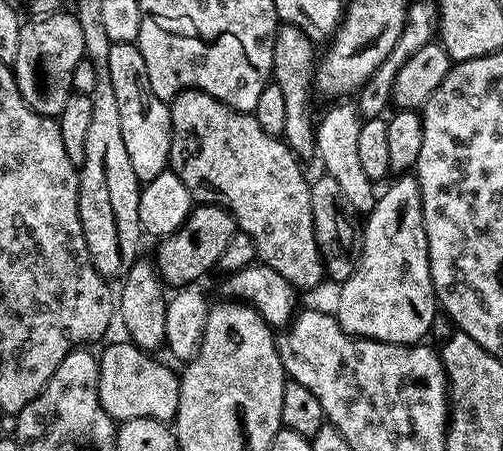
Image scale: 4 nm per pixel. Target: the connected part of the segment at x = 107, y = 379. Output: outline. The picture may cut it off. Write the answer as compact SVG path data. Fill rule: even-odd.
M130 340L116 342L104 351L99 351L100 403L104 411L117 423L135 418L153 418L171 423L178 412L180 379L177 371L163 366L151 353L135 346Z

